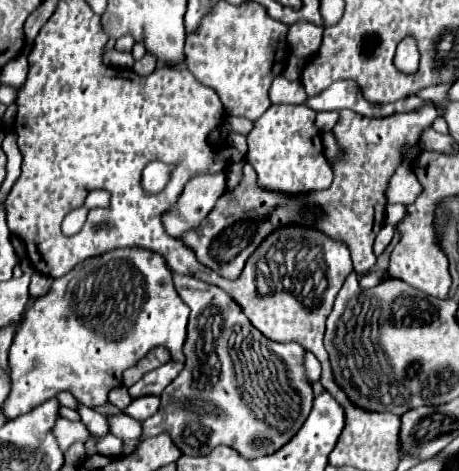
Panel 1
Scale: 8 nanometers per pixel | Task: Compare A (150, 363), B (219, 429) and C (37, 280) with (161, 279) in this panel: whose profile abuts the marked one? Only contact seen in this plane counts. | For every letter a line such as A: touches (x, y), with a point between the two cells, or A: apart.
A: touches (144, 356)
B: touches (188, 316)
C: touches (47, 293)

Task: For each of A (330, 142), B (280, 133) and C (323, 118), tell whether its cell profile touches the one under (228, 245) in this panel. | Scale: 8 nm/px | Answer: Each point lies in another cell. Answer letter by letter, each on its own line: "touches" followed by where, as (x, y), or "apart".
A: touches (340, 147)
B: touches (289, 194)
C: touches (337, 121)

